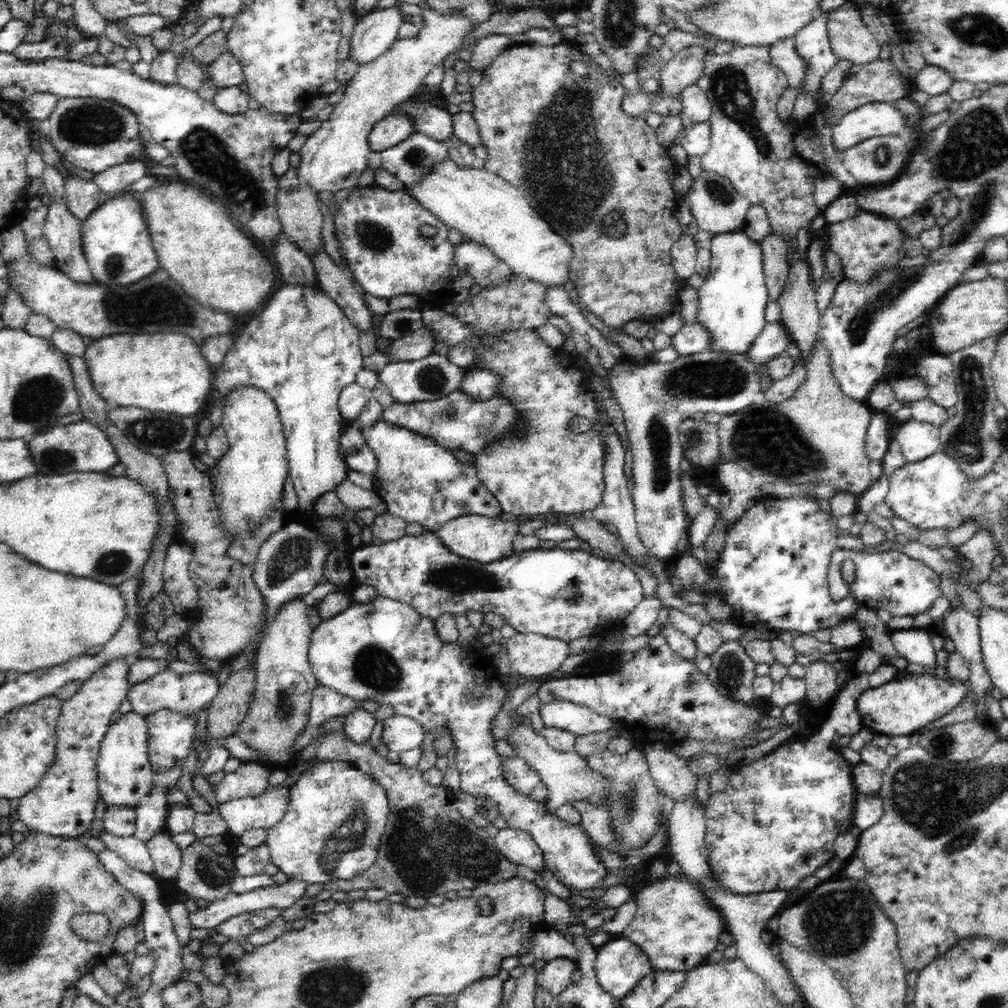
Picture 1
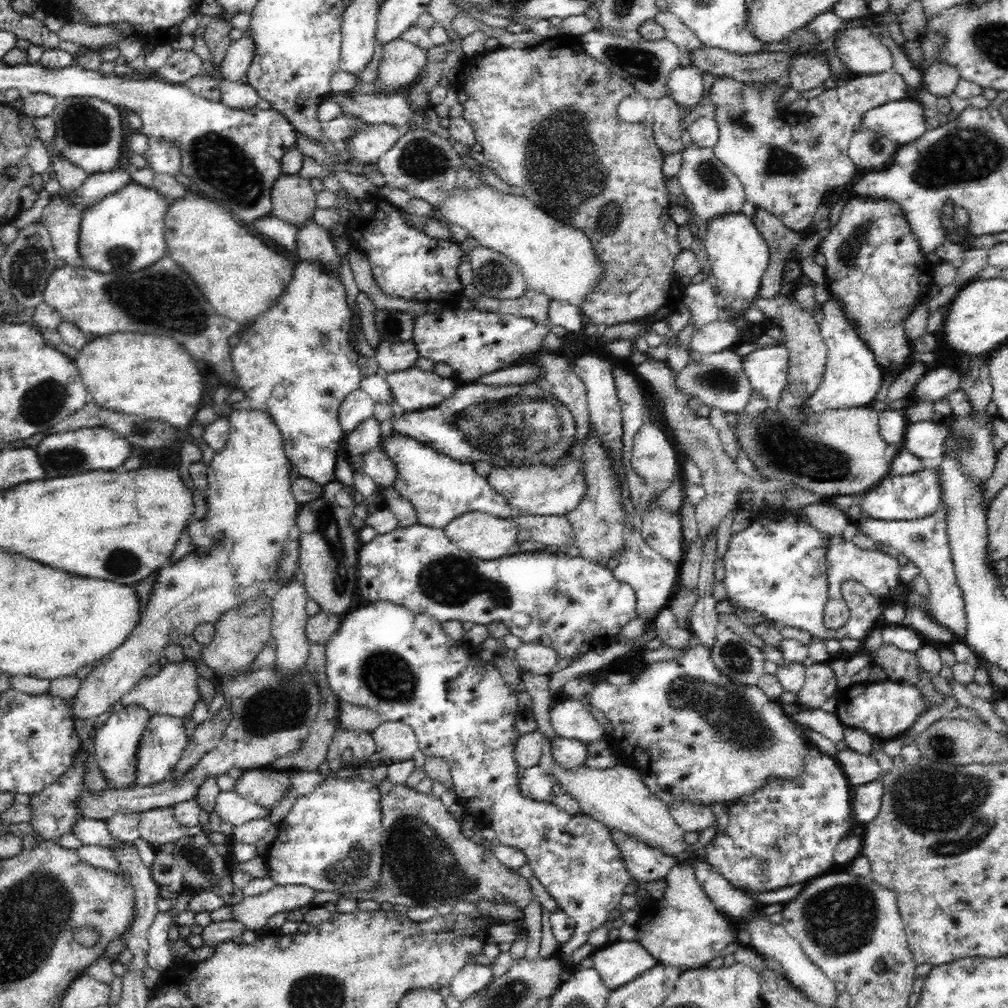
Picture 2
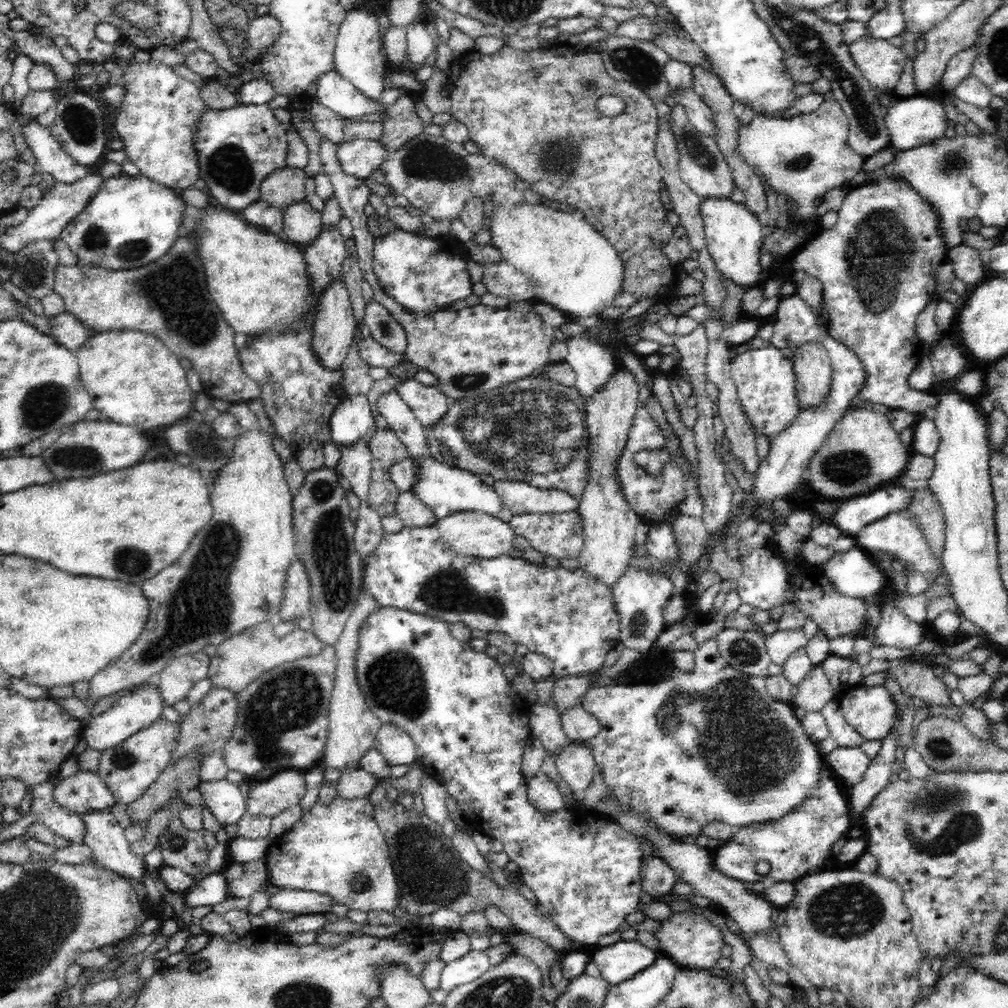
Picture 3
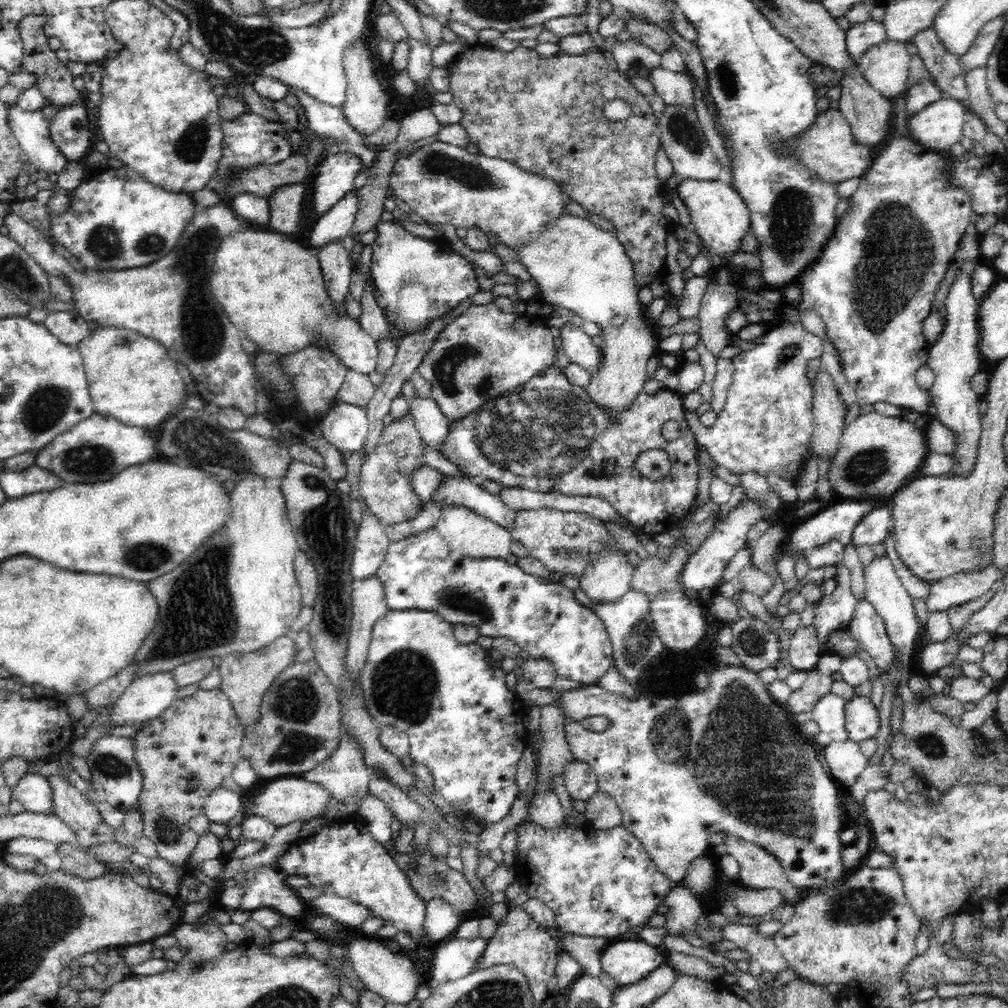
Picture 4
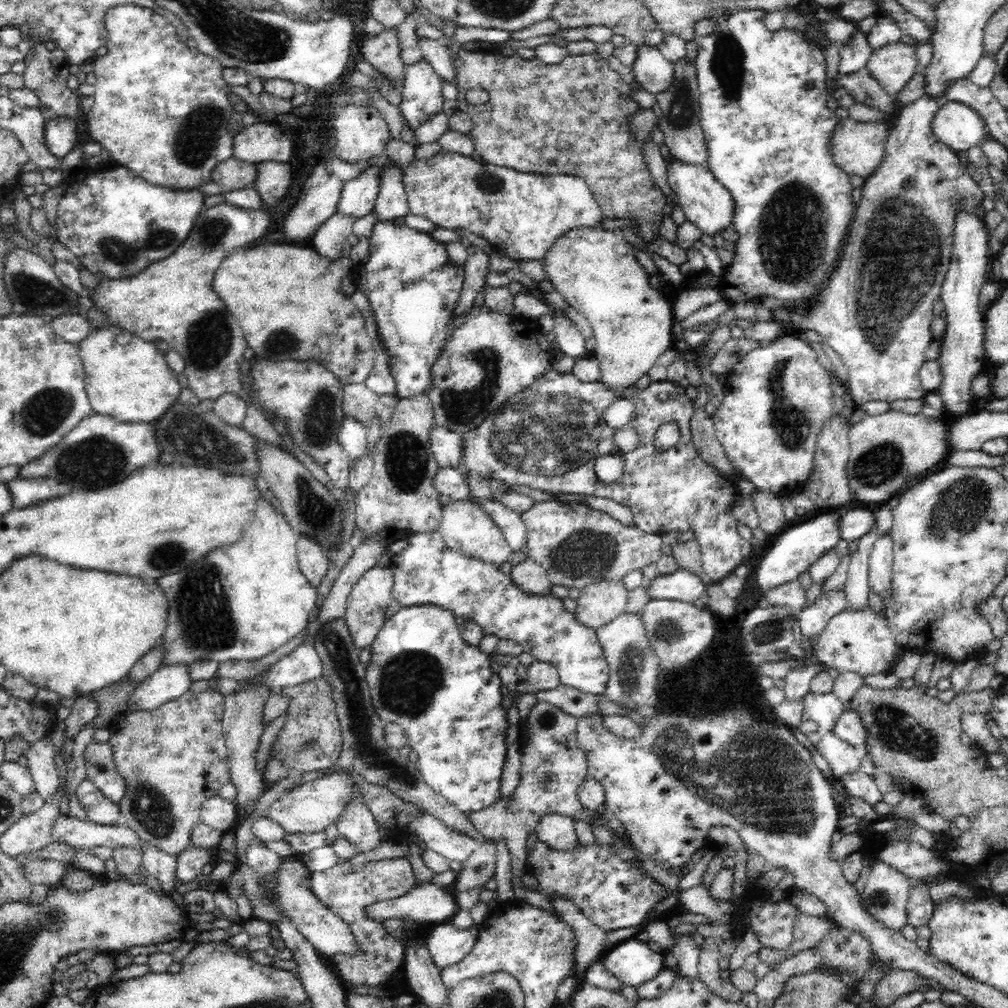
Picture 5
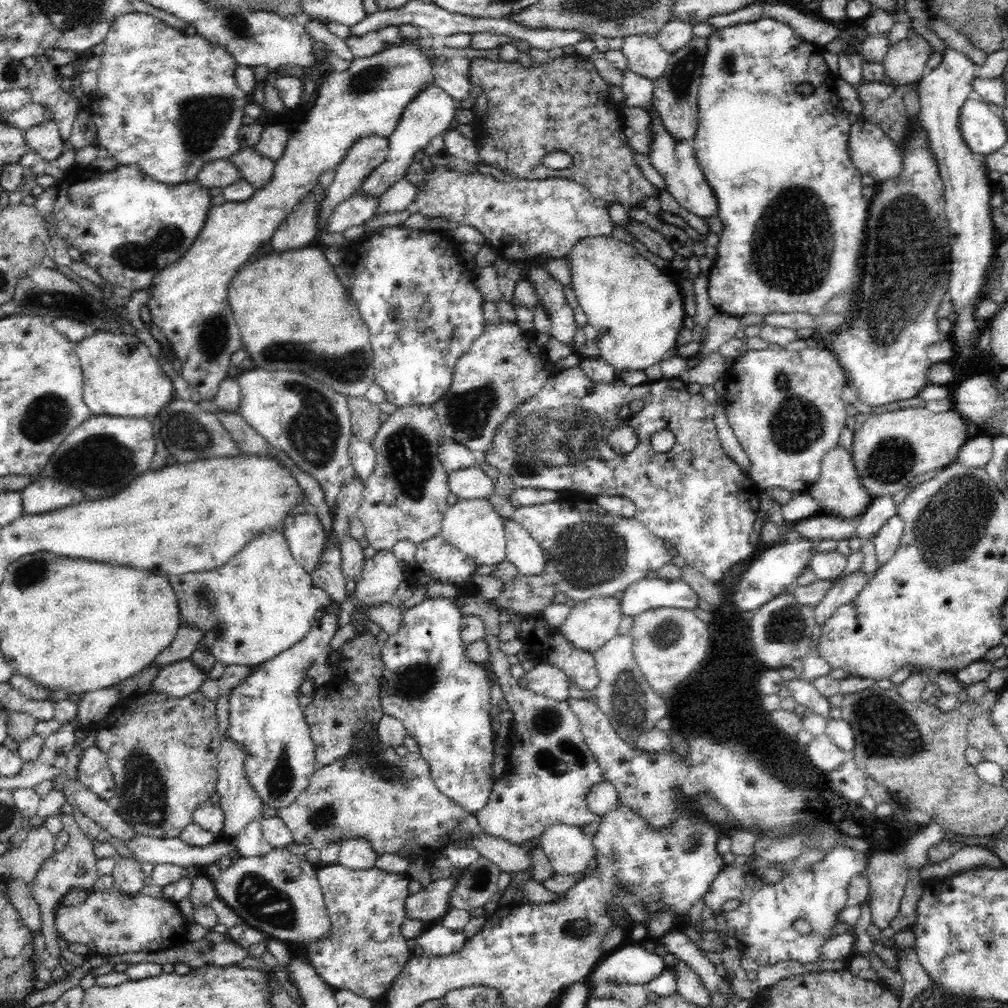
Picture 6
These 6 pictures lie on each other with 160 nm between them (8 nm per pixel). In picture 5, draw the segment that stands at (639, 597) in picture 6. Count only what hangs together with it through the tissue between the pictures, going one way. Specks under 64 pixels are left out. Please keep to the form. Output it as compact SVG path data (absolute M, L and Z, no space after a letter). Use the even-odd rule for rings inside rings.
M678 568L677 572L660 575L647 584L649 600L672 600L693 604L710 583L703 574Z

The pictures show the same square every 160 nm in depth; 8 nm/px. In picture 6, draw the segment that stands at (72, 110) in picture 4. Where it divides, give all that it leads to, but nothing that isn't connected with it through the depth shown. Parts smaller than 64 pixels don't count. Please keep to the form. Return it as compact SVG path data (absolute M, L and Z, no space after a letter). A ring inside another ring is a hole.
M50 118L23 132L27 147L46 162L55 162L66 149L60 130Z

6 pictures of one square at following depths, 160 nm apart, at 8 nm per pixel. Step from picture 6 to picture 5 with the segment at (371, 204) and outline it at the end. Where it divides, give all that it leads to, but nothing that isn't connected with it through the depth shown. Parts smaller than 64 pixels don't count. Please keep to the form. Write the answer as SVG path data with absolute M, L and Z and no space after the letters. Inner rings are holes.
M334 213L312 236L314 250L329 262L342 258L340 254L347 244L346 238L352 234L354 221L354 218L344 218L344 215Z

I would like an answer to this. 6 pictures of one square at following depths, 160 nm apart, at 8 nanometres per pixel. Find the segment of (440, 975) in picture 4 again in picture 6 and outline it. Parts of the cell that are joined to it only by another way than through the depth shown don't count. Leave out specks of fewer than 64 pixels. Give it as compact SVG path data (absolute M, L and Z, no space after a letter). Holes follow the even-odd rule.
M440 922L428 925L416 939L417 944L422 946L424 953L436 956L452 954L460 950L468 940L462 930L460 932L450 930L442 926Z

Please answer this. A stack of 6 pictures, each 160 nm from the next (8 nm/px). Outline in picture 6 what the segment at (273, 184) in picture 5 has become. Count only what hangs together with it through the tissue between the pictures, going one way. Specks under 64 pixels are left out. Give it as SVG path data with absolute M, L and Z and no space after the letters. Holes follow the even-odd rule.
M253 148L240 149L235 155L227 158L240 171L254 189L266 186L271 179L275 162L262 156Z

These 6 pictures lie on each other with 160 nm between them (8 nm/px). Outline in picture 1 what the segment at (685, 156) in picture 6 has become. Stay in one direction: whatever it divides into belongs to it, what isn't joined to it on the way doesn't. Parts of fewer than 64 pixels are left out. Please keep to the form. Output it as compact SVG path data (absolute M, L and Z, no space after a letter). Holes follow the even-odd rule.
M746 232L716 235L711 240L711 264L699 287L700 312L696 323L710 337L707 348L717 354L747 354L767 323L764 310L770 300L763 273L762 247Z

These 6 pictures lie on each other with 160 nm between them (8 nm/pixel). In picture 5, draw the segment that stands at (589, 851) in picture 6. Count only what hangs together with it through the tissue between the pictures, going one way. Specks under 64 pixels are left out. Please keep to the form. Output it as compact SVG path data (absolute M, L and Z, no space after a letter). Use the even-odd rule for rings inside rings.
M546 813L537 822L537 839L554 849L568 849L578 840L574 831L574 821L560 813Z

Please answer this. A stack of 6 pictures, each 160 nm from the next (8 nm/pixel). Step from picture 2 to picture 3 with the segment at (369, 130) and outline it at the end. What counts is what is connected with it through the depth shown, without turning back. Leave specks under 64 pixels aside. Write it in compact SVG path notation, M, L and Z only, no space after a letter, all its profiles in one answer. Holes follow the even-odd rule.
M365 138L343 142L337 148L336 156L343 171L350 176L366 179L382 164L386 145L380 138Z

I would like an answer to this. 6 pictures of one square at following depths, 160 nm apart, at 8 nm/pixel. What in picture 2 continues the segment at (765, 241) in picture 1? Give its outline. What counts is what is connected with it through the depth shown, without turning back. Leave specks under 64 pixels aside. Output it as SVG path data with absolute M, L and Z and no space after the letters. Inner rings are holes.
M755 207L754 214L751 216L756 227L760 231L762 237L766 241L768 247L770 247L770 258L768 260L768 268L766 268L764 276L761 280L759 288L758 298L772 298L772 296L778 294L779 290L783 286L781 282L784 265L790 259L797 259L805 266L805 273L812 282L818 284L825 284L825 270L823 266L819 266L814 262L815 250L818 248L820 241L826 236L828 229L816 229L811 234L805 232L797 233L788 230L788 227L784 226L784 223L780 222L780 219L776 216L769 214L768 211L762 207Z

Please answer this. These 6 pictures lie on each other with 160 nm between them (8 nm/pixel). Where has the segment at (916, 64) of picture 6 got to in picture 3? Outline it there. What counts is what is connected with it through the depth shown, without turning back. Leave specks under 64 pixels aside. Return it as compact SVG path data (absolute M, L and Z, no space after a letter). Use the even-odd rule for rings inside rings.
M862 37L849 45L853 63L874 90L894 90L898 84L907 54L888 40Z

